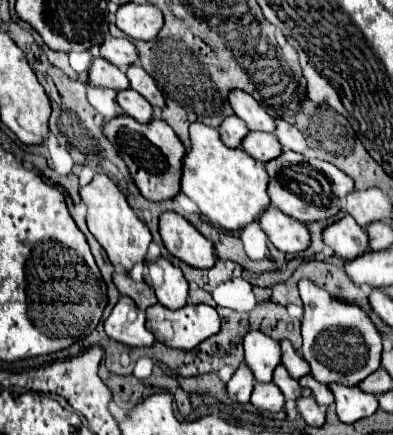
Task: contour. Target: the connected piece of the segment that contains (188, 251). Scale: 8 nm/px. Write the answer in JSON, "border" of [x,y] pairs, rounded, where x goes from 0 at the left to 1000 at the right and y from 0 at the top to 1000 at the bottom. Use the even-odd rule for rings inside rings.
{"border":[[[417,487],[407,497],[407,543],[427,579],[483,611],[529,616],[550,598],[539,556],[453,487]]]}

